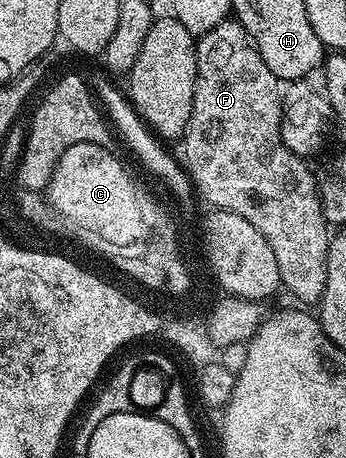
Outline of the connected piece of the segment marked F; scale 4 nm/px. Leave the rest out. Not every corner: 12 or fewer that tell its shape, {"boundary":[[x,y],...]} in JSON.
{"boundary":[[238,20],[198,35],[181,162],[317,304],[329,224]]}

